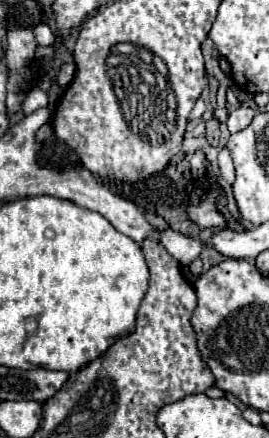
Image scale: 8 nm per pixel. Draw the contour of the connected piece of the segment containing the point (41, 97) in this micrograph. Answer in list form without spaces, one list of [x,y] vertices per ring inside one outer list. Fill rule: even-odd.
[[[35,87],[35,89],[27,95],[27,99],[25,99],[25,103],[23,103],[23,113],[31,113],[31,111],[35,111],[35,109],[39,109],[39,107],[47,107],[47,93],[41,91],[39,87]]]

